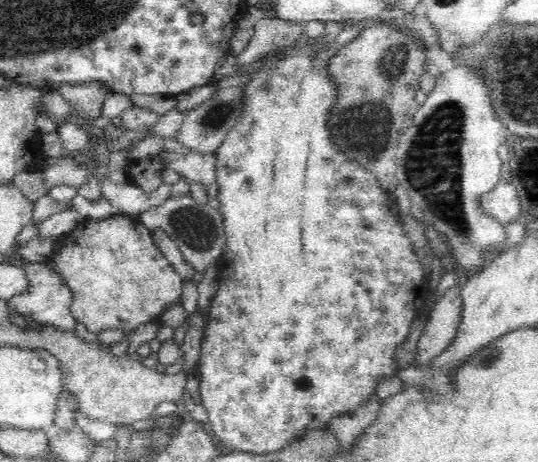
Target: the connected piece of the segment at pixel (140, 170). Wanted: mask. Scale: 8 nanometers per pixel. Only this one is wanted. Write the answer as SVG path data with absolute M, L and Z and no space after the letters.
M151 155L144 159L135 159L126 166L127 180L129 185L141 189L145 195L156 192L165 184L163 172L167 170L167 161L163 155Z

